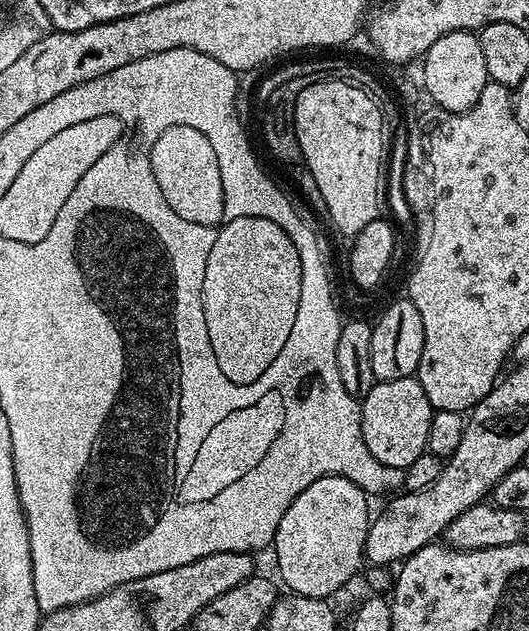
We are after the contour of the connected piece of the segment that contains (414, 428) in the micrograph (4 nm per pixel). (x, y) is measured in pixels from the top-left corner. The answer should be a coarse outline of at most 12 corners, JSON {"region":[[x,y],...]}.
{"region":[[417,377],[375,381],[362,435],[379,466],[427,453],[435,409]]}

